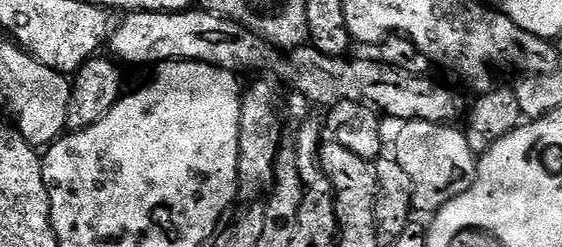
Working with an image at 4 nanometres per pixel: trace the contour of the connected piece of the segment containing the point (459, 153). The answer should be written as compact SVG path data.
M406 120L398 128L401 129L397 132L395 159L403 166L407 178L413 180L413 207L418 213L436 213L450 200L451 193L458 187L456 184L474 171L475 154L471 146L467 146L464 131L453 124Z

